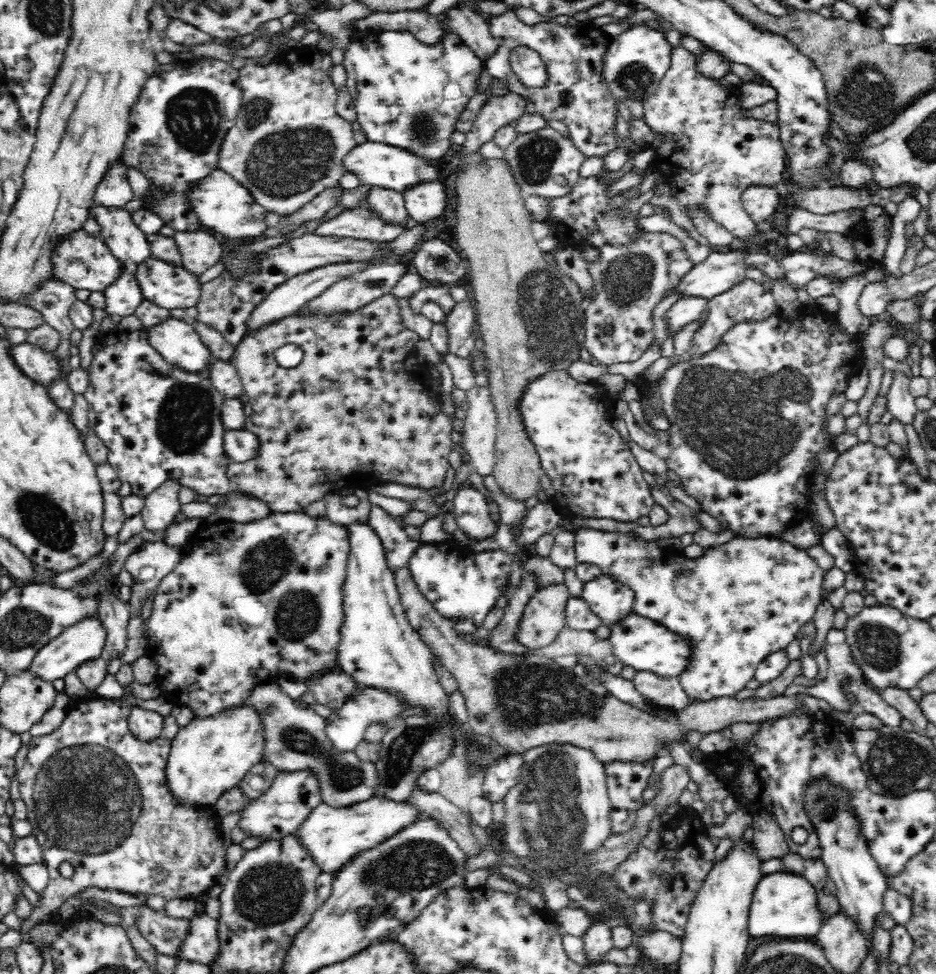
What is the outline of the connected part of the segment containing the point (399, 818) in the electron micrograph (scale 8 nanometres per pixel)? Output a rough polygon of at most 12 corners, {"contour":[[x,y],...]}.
{"contour":[[413,801],[321,803],[294,835],[322,869],[414,822]]}

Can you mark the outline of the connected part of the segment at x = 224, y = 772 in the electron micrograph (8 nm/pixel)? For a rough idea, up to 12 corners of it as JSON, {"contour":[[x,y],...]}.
{"contour":[[247,703],[194,717],[171,741],[179,806],[214,808],[262,760]]}

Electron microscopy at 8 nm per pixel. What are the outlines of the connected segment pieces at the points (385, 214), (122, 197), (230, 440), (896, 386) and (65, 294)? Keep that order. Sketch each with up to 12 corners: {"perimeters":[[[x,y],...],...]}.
{"perimeters":[[[371,187],[369,208],[404,230],[417,224],[400,192]],[[121,156],[96,187],[95,204],[124,207],[135,199]],[[246,429],[226,430],[224,455],[233,466],[255,458],[258,437]],[[894,372],[887,410],[912,424],[918,412],[911,378]],[[50,276],[22,300],[60,331],[53,352],[69,360],[69,317],[77,289]]]}

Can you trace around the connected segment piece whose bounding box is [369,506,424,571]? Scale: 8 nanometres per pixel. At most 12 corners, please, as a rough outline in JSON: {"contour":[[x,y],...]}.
{"contour":[[372,506],[370,526],[382,539],[388,566],[406,566],[424,544],[410,539],[380,506]]}

